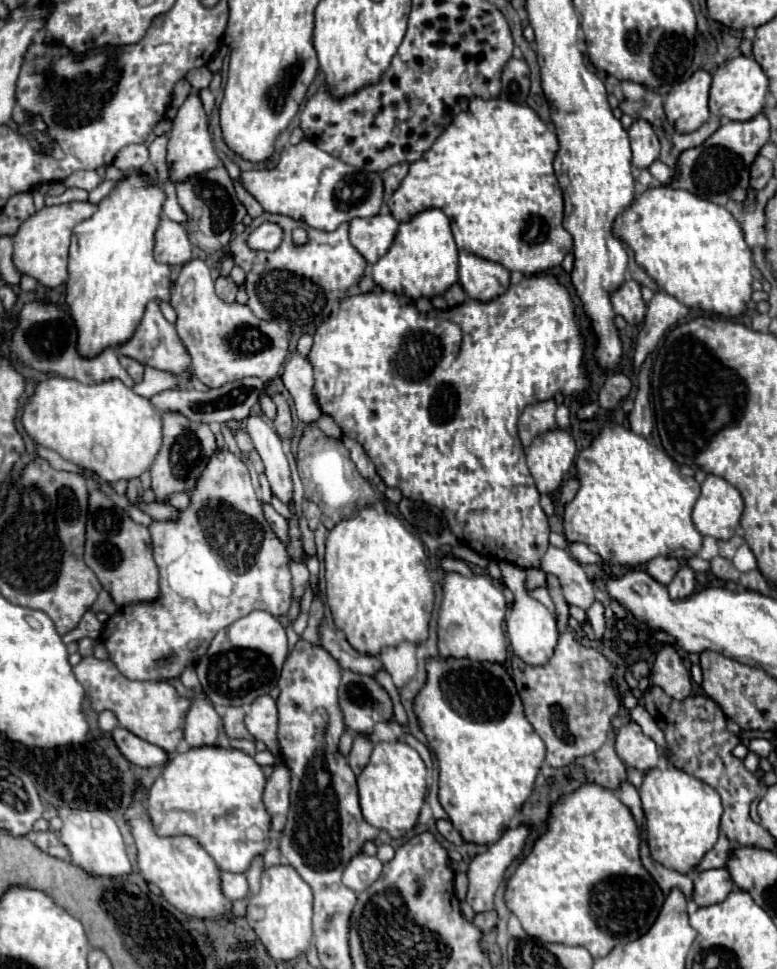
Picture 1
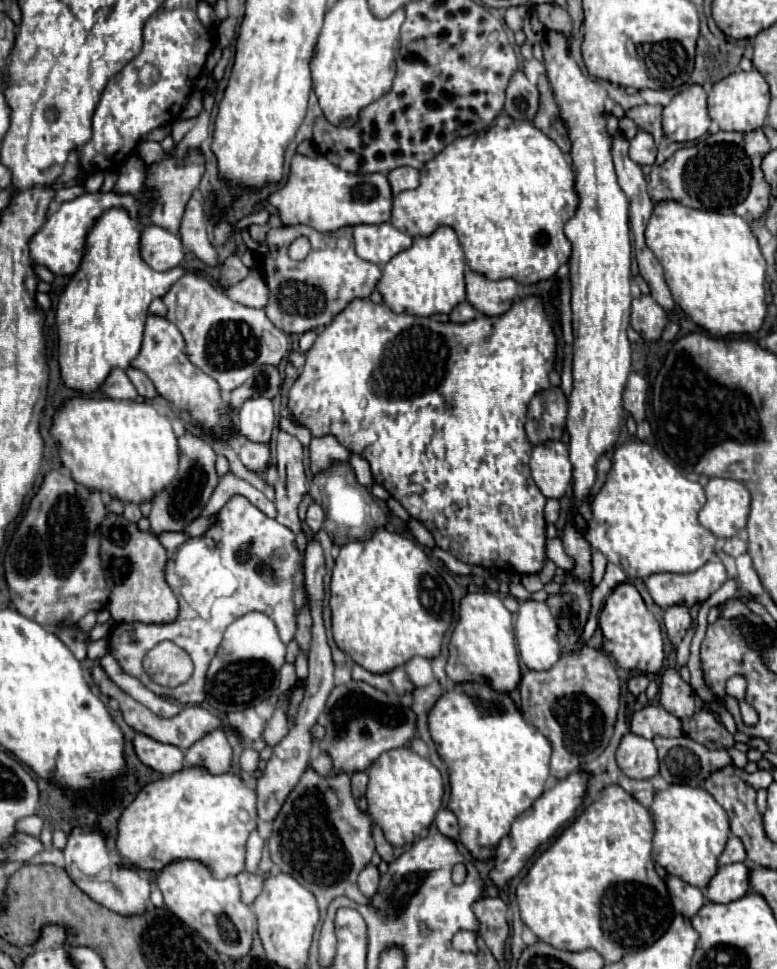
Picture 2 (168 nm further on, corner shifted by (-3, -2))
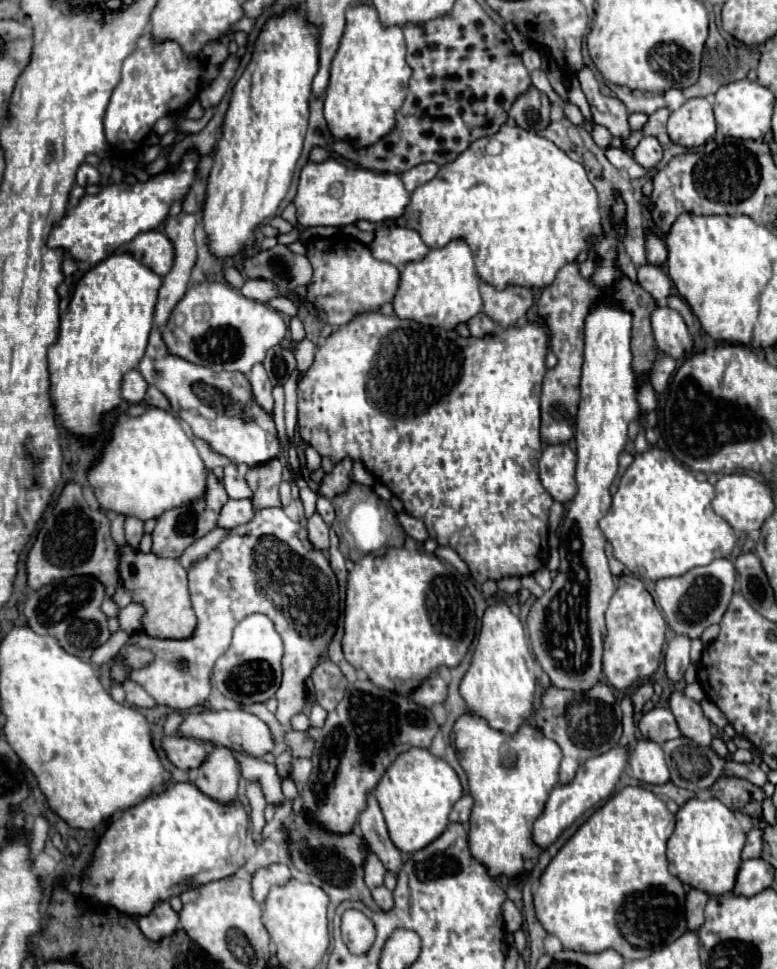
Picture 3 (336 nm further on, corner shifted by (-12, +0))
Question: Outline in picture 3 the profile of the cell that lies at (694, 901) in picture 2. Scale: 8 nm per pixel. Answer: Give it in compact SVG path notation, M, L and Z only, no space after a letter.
M692 888L686 894L686 922L688 922L688 930L696 932L702 924L704 924L704 906L708 902L708 894L702 890Z

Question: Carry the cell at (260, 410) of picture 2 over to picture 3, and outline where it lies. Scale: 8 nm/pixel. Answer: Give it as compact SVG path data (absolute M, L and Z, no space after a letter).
M256 364L252 372L248 374L248 380L252 384L254 400L272 416L274 414L274 398L272 398L272 384L268 382L268 376L264 374L264 366Z

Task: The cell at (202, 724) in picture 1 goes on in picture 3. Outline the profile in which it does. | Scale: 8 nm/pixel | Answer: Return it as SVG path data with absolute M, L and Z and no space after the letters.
M214 746L206 760L196 770L194 784L204 790L210 798L216 800L232 800L236 798L238 790L238 778L240 778L240 766L234 758L232 748L228 746Z

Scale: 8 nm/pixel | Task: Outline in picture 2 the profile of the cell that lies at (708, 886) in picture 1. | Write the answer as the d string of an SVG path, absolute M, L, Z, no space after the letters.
M745 862L721 866L707 886L707 898L719 904L739 900L747 892L749 892L749 866Z

